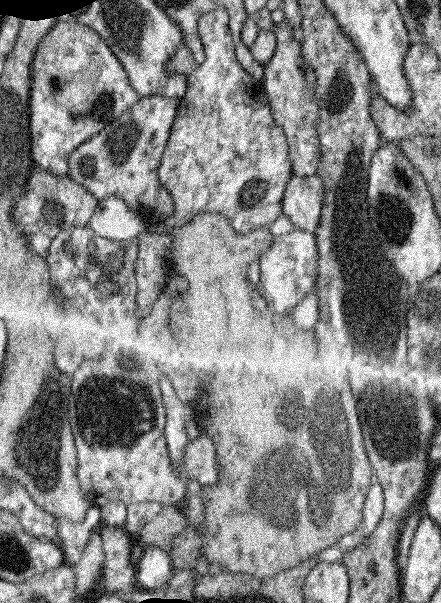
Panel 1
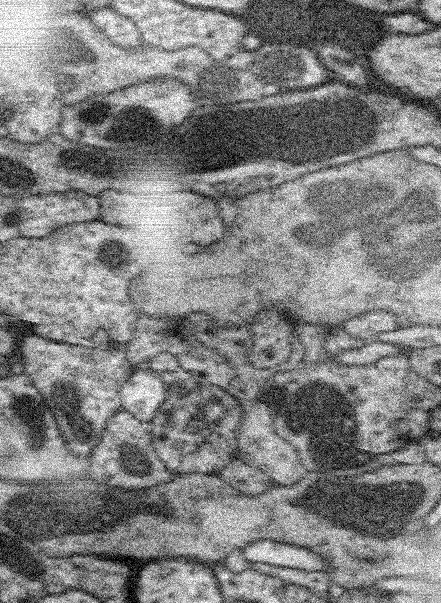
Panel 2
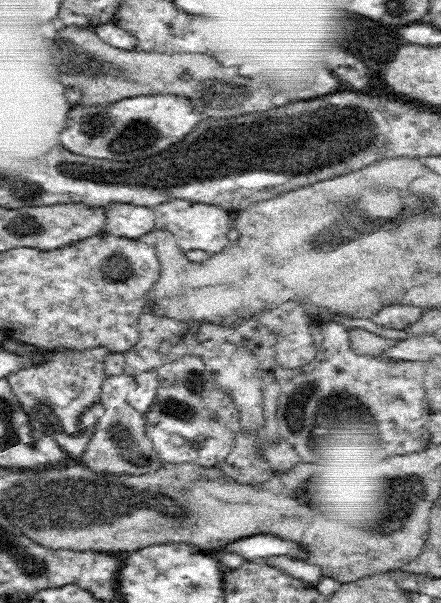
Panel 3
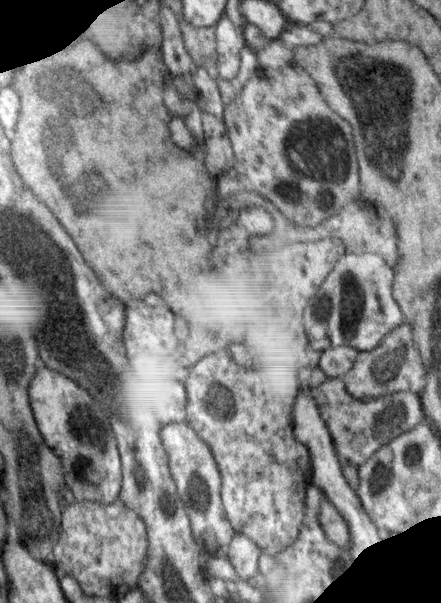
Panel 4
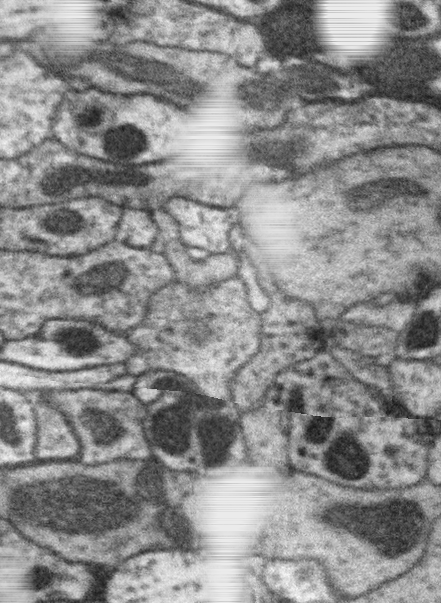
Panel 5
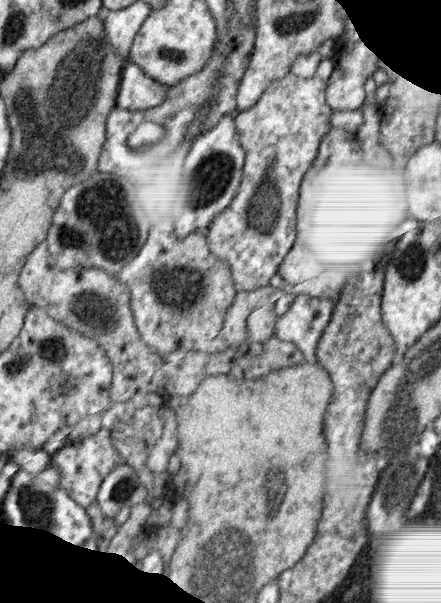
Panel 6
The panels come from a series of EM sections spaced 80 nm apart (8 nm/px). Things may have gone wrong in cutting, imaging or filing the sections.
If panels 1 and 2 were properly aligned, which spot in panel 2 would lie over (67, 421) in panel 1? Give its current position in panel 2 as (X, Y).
(352, 476)

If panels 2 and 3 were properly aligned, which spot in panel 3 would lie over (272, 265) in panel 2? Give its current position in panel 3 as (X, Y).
(274, 274)

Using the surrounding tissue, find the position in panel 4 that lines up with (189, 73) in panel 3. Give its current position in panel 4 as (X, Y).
(0, 395)

